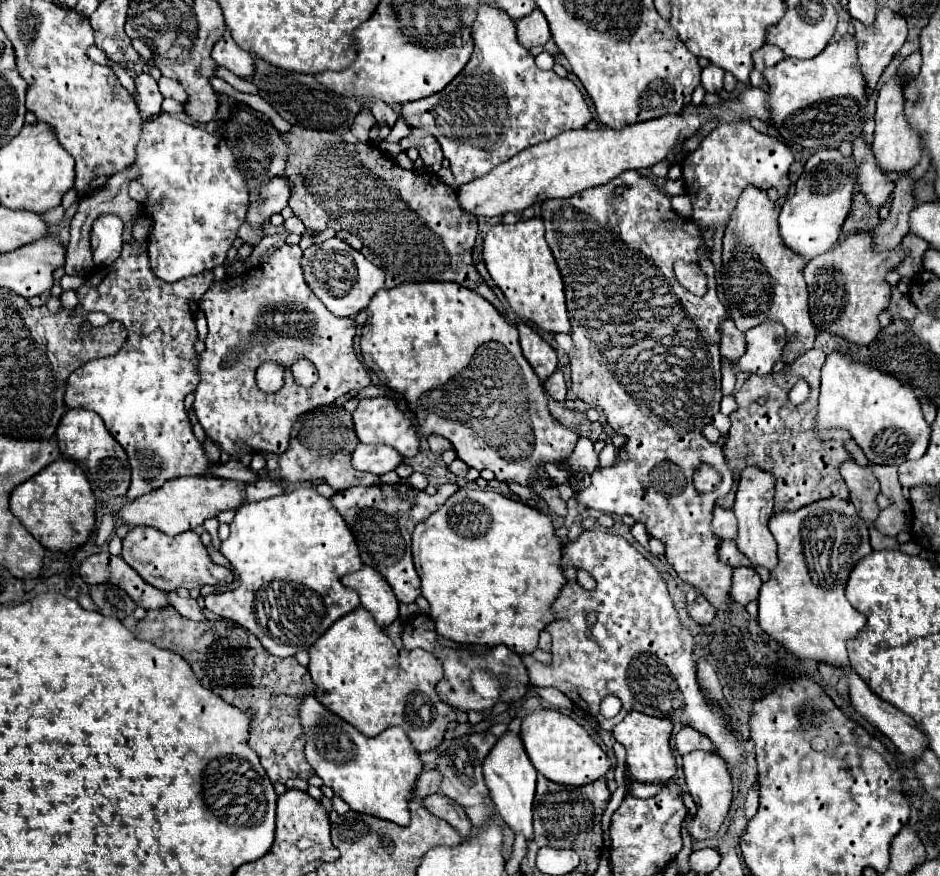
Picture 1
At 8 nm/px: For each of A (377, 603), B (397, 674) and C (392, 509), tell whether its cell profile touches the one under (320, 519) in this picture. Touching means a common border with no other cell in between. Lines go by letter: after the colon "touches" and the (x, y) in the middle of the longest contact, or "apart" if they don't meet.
A: touches (351, 587)
B: touches (332, 624)
C: touches (350, 530)

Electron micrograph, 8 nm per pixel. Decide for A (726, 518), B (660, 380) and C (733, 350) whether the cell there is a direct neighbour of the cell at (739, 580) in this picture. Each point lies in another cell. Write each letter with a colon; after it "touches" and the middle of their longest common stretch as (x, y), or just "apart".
A: apart
B: touches (731, 584)
C: apart

